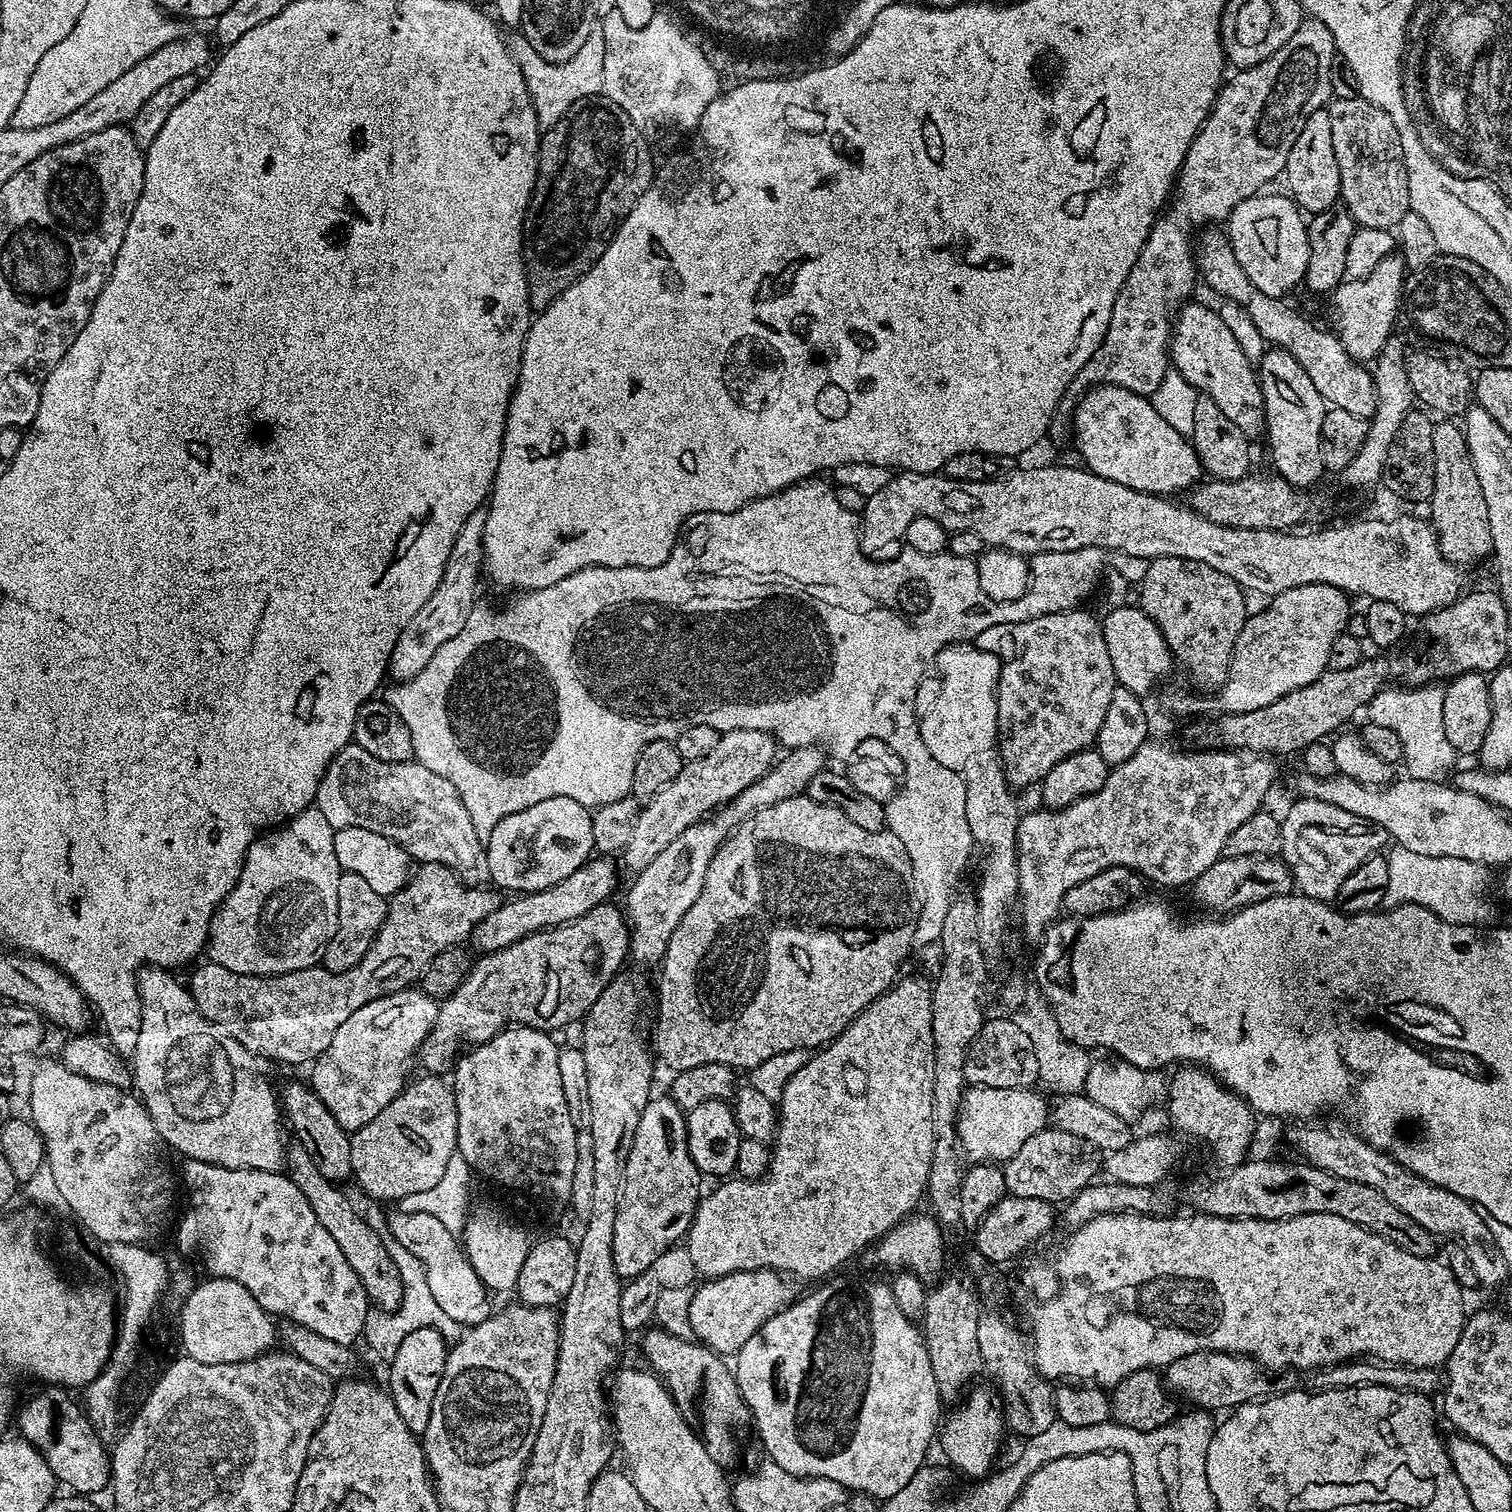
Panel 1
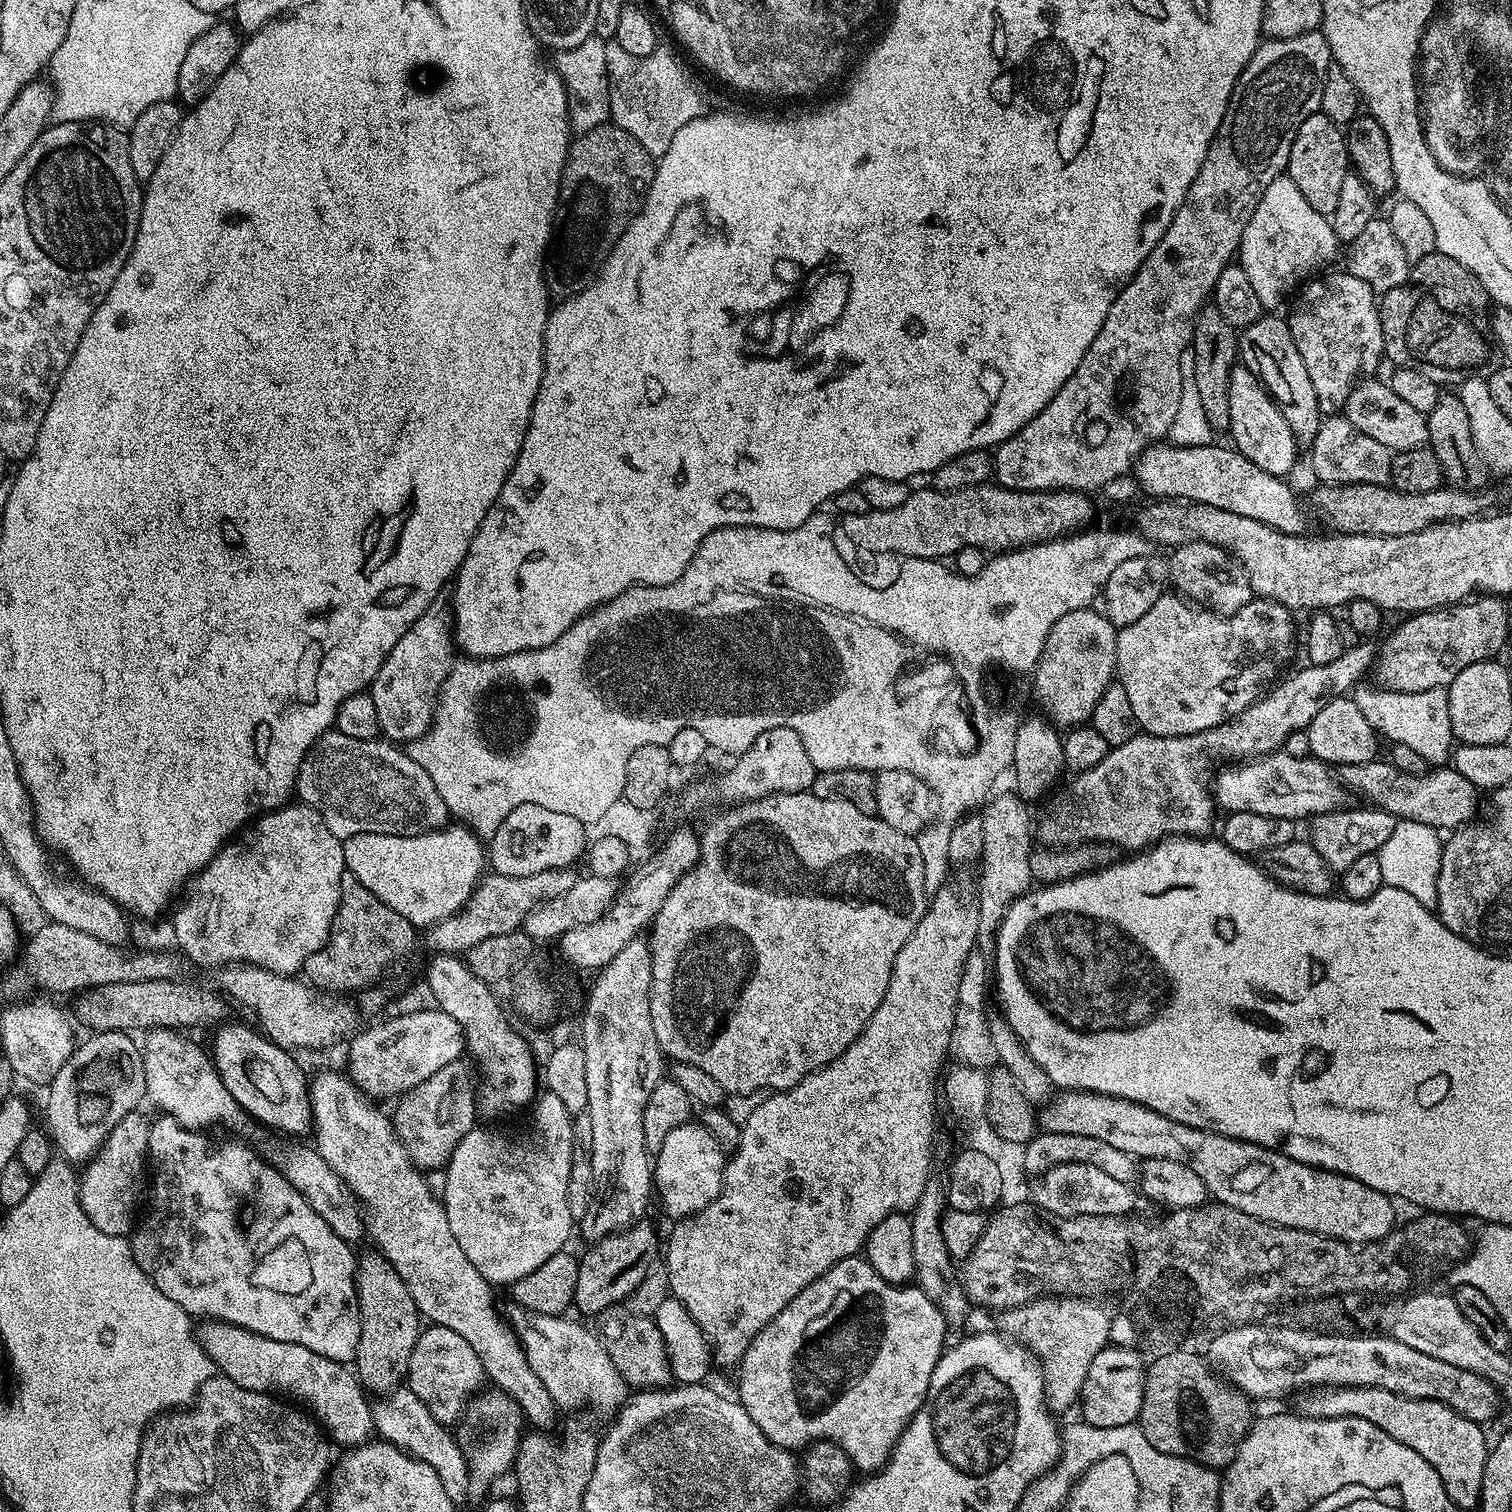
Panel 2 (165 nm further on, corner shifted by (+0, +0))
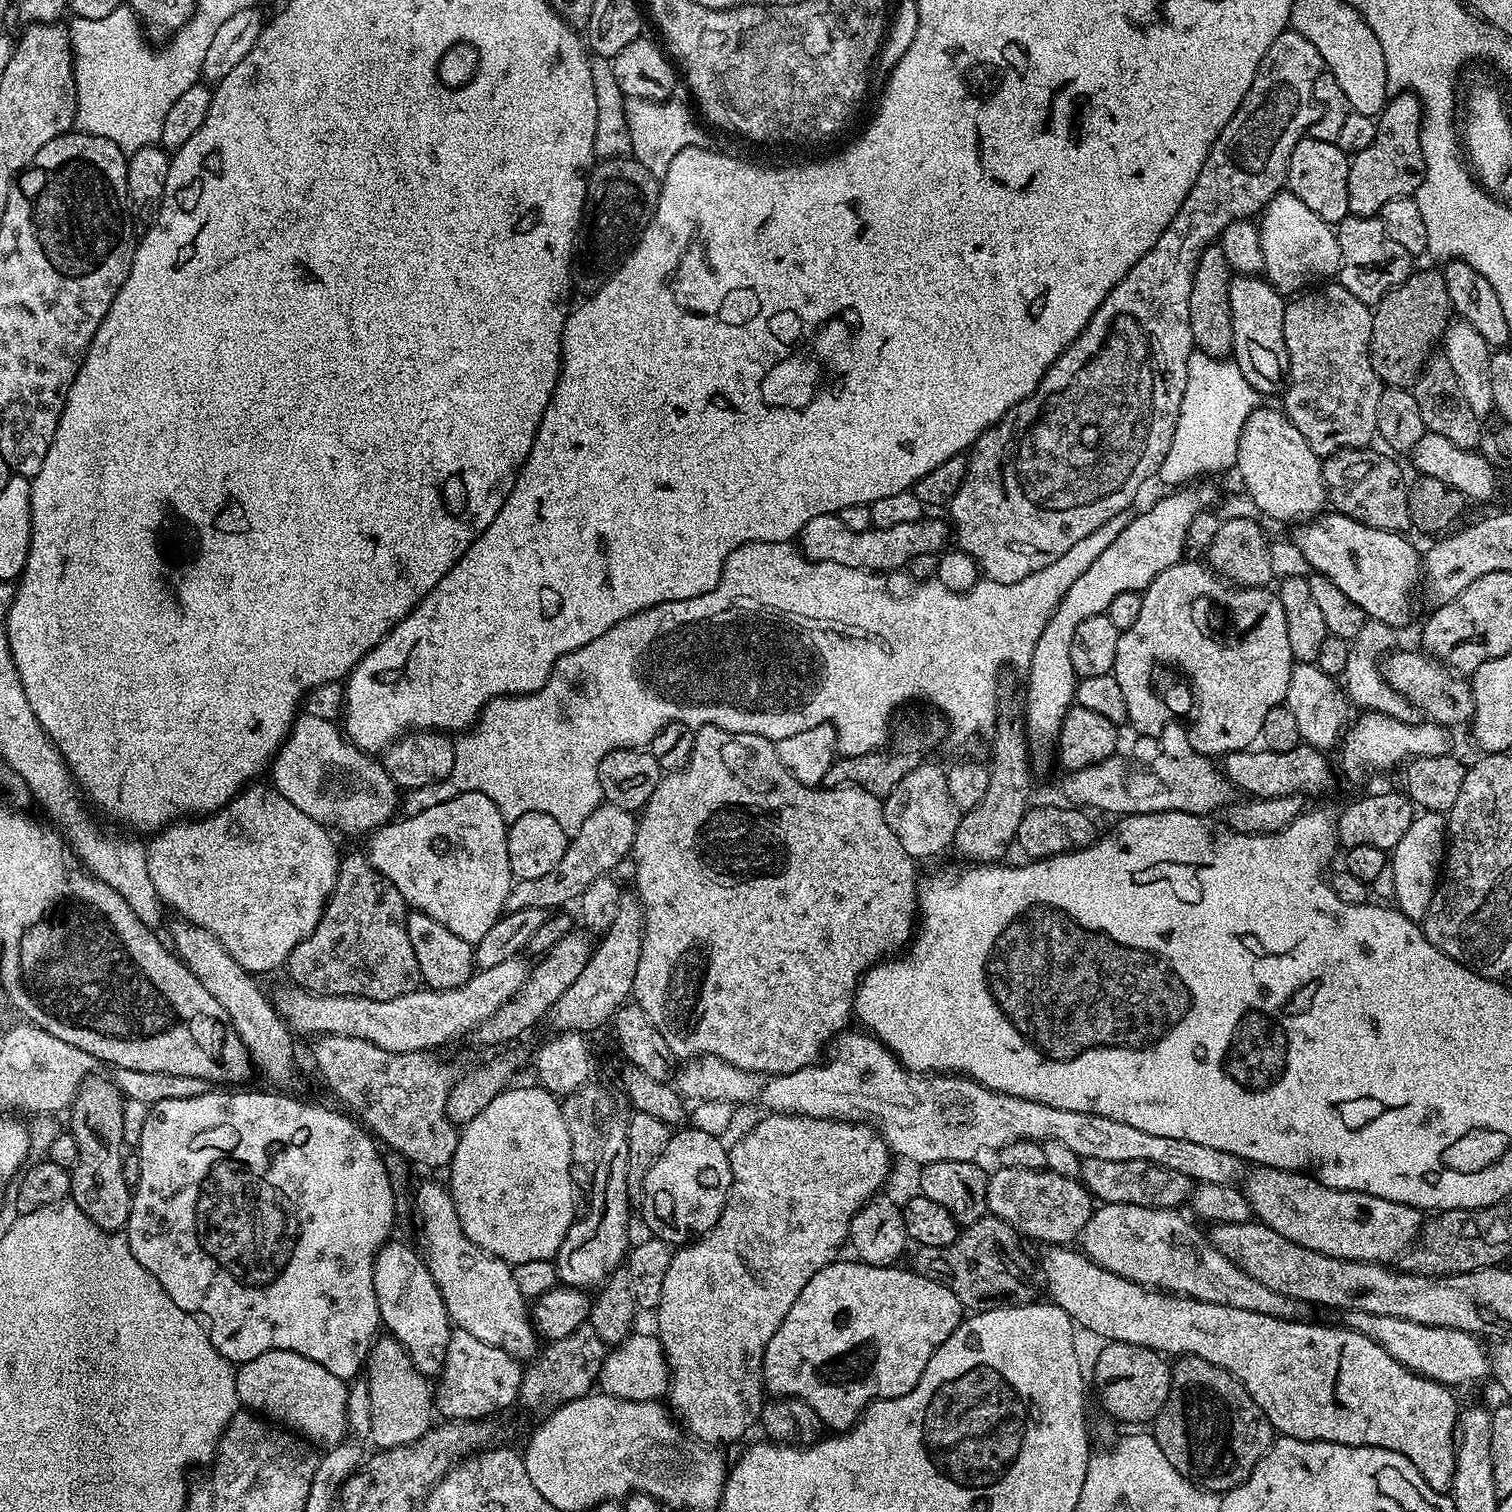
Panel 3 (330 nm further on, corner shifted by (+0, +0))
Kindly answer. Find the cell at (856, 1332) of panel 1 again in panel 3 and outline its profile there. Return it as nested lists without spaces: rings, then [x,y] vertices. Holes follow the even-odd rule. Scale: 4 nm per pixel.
[[[840,1258],[822,1270],[818,1270],[818,1274],[814,1274],[814,1278],[810,1278],[810,1282],[806,1282],[802,1294],[798,1294],[798,1302],[794,1302],[794,1306],[790,1306],[790,1314],[786,1314],[782,1326],[778,1326],[778,1330],[774,1330],[774,1338],[770,1338],[770,1346],[766,1346],[763,1366],[765,1389],[773,1397],[797,1396],[798,1399],[805,1400],[810,1406],[814,1406],[825,1429],[835,1430],[837,1433],[846,1432],[853,1427],[860,1413],[872,1401],[889,1400],[898,1398],[902,1394],[910,1394],[910,1390],[914,1390],[914,1386],[918,1386],[918,1378],[922,1378],[922,1374],[926,1370],[926,1362],[930,1362],[934,1350],[938,1350],[938,1346],[942,1346],[942,1342],[946,1342],[950,1338],[950,1334],[954,1334],[954,1330],[960,1325],[961,1320],[965,1319],[966,1309],[960,1299],[946,1286],[925,1276],[919,1276],[914,1270],[908,1269],[907,1272],[906,1269],[900,1267],[874,1266],[855,1258],[849,1258],[849,1260]]]

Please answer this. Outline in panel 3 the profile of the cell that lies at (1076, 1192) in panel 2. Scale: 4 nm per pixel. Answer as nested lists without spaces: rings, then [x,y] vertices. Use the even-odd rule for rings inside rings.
[[[997,1167],[988,1177],[986,1202],[988,1212],[993,1216],[1005,1220],[1011,1228],[1019,1230],[1025,1237],[1032,1240],[1041,1240],[1041,1245],[1059,1244],[1068,1246],[1081,1235],[1087,1220],[1094,1211],[1094,1197],[1079,1179],[1063,1177],[1062,1174],[1049,1170],[1014,1169]]]

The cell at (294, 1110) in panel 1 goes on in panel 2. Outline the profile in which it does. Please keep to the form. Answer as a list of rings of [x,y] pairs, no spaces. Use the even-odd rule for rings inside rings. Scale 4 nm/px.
[[[221,1023],[215,1029],[215,1031],[217,1030],[216,1037],[212,1040],[212,1048],[210,1047],[212,1062],[216,1065],[216,1073],[222,1080],[222,1086],[226,1086],[226,1090],[230,1090],[234,1102],[240,1109],[245,1113],[249,1112],[254,1119],[264,1125],[292,1136],[308,1134],[312,1129],[312,1107],[308,1092],[310,1080],[308,1074],[305,1074],[296,1062],[293,1057],[295,1055],[285,1048],[278,1047],[255,1027],[252,1029],[247,1028],[244,1024],[228,1023]]]

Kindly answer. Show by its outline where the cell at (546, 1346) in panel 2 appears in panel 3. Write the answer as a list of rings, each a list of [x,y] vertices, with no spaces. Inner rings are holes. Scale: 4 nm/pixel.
[[[424,1180],[417,1186],[416,1220],[420,1223],[419,1247],[434,1282],[440,1287],[448,1319],[456,1328],[506,1350],[517,1360],[531,1361],[538,1352],[538,1337],[526,1298],[518,1290],[518,1282],[514,1282],[513,1265],[466,1238],[462,1222],[458,1222],[454,1198],[441,1181],[439,1184],[436,1180]]]

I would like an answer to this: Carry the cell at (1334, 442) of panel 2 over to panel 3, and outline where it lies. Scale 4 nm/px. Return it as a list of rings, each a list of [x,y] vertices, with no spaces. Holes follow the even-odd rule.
[[[1371,447],[1343,448],[1323,461],[1324,489],[1328,492],[1328,500],[1335,511],[1354,518],[1354,522],[1362,522],[1366,526],[1374,526],[1378,530],[1390,530],[1403,533],[1412,523],[1410,506],[1408,505],[1408,484],[1404,480],[1404,472],[1391,460],[1391,455],[1383,456],[1380,452],[1372,452]]]

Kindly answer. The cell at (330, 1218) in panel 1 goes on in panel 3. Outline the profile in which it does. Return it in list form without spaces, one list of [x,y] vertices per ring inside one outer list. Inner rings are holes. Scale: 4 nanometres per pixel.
[[[382,1336],[373,1343],[366,1361],[366,1379],[370,1386],[370,1440],[377,1449],[412,1444],[428,1432],[434,1422],[431,1385],[413,1366],[413,1360],[396,1339]]]

